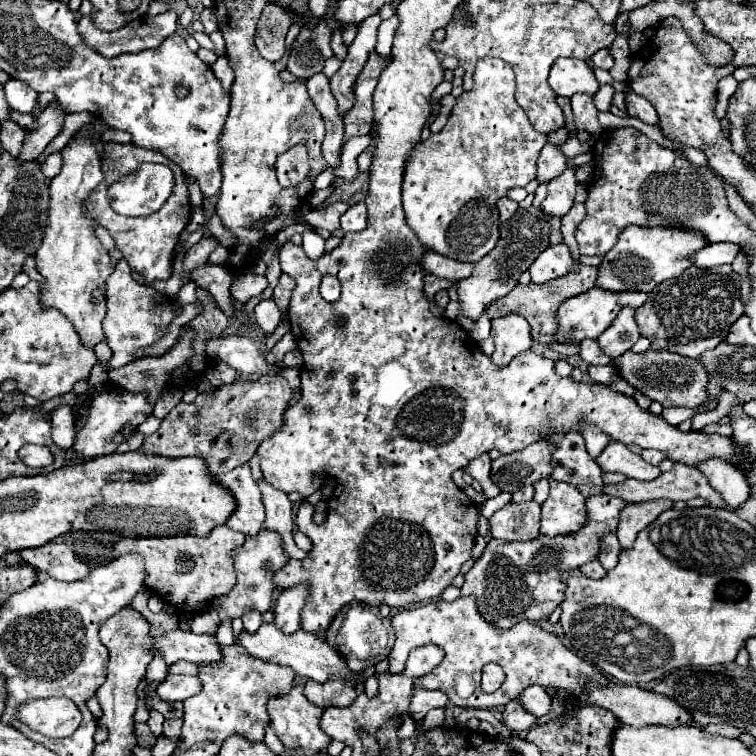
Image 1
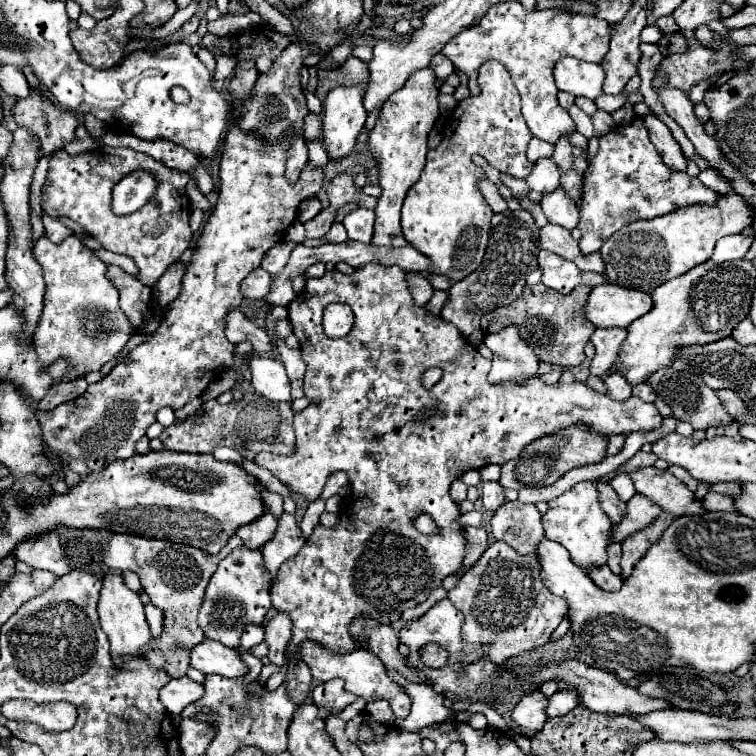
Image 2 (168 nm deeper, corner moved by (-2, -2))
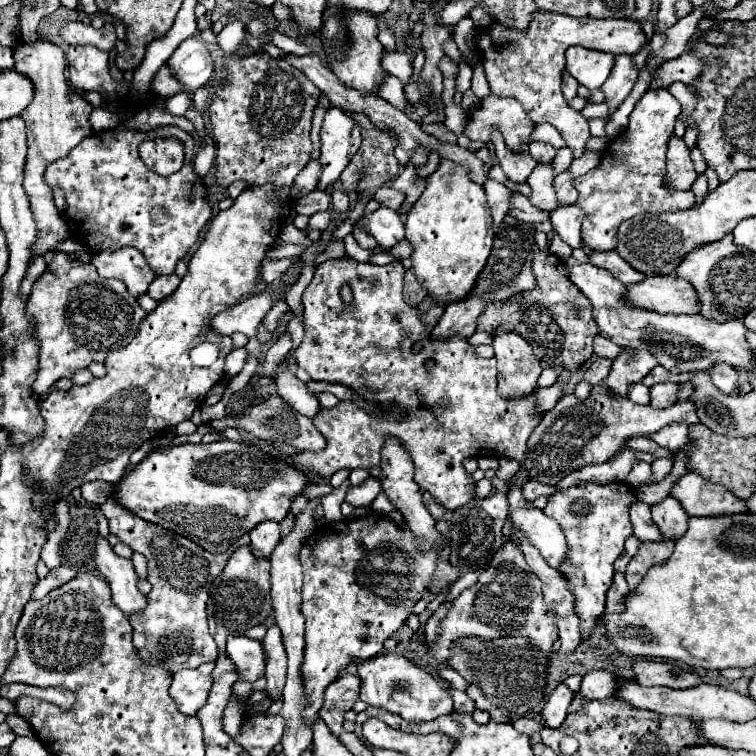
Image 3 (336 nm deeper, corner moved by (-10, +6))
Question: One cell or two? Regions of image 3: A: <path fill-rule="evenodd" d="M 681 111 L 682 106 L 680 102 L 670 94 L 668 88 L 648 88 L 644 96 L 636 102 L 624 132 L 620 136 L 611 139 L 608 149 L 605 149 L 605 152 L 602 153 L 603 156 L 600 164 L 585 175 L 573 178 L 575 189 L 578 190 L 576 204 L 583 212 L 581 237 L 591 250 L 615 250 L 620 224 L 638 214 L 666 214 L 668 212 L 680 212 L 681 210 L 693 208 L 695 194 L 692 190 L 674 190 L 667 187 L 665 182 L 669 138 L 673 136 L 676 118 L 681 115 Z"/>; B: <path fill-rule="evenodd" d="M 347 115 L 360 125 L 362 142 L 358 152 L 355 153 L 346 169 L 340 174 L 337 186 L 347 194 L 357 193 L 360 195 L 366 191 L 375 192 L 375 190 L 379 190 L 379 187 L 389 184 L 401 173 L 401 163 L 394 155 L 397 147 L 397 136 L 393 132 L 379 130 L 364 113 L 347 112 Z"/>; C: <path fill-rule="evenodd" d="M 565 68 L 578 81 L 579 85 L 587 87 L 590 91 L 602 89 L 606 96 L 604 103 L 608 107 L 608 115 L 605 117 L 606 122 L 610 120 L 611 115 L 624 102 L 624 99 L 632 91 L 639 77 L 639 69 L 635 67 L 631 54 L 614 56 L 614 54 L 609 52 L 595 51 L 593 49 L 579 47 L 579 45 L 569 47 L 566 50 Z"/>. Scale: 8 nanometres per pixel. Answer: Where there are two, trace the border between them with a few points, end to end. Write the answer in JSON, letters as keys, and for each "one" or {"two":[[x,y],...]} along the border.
{"A":"one","B":"one","C":{"two":[[615,56],[612,69],[602,83],[601,88]]}}

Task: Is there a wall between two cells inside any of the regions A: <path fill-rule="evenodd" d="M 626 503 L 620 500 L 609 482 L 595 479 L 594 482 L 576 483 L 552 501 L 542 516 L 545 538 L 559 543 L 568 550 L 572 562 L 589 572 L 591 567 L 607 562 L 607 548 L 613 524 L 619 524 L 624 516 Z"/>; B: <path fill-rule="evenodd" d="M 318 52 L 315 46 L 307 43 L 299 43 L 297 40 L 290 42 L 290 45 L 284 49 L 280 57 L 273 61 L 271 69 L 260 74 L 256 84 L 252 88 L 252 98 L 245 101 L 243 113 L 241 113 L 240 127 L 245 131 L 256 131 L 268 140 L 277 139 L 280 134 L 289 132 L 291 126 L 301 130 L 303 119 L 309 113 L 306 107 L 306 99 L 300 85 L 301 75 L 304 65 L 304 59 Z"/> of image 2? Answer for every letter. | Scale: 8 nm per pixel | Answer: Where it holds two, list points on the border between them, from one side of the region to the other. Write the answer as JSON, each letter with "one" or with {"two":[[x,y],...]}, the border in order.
{"A":{"two":[[594,482],[598,504],[612,524]]},"B":"one"}

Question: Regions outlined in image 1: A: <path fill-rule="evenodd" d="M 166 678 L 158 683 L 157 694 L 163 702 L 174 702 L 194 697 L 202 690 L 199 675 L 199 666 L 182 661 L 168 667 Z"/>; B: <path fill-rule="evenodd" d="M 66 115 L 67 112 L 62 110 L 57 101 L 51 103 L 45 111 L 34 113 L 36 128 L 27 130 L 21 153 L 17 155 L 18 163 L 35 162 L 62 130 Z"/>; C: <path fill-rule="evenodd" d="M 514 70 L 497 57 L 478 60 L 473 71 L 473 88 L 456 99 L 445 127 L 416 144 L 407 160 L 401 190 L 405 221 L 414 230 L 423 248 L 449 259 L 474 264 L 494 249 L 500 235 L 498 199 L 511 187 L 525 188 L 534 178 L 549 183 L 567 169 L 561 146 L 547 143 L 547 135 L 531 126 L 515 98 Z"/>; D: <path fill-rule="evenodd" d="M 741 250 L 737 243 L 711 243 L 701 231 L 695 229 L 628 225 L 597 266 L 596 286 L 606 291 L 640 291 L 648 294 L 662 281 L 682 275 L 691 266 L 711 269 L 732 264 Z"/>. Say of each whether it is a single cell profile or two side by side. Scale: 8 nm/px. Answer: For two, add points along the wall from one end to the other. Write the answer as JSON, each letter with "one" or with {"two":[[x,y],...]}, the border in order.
{"A":{"two":[[168,673],[182,674],[196,676]]},"B":"one","C":{"two":[[547,143],[537,156],[535,177]]},"D":{"two":[[711,244],[707,244],[694,254],[692,259],[693,265]]}}

